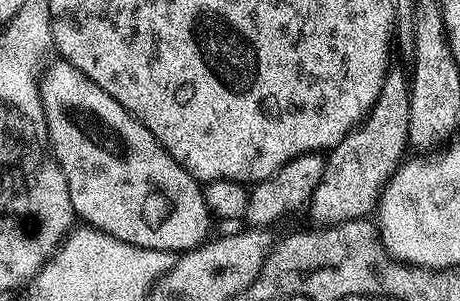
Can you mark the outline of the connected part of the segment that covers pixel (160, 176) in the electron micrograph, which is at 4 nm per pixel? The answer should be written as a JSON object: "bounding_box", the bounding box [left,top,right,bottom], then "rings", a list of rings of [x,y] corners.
{"bounding_box":[38,59,210,255],"rings":[[[56,59],[52,66],[43,70],[42,76],[38,81],[40,102],[44,108],[44,118],[46,119],[46,127],[48,128],[48,144],[52,150],[52,155],[60,164],[60,170],[66,175],[66,183],[70,191],[70,203],[72,204],[72,212],[77,218],[80,217],[85,226],[102,231],[106,235],[110,235],[114,239],[122,239],[122,243],[130,243],[137,245],[143,249],[157,249],[158,251],[166,251],[173,255],[188,252],[189,249],[196,249],[209,240],[208,221],[210,222],[210,214],[206,207],[206,199],[201,182],[195,177],[188,174],[187,169],[183,169],[178,162],[171,157],[162,147],[162,143],[158,143],[158,139],[154,139],[154,135],[150,135],[150,131],[146,131],[146,127],[141,121],[130,111],[126,111],[126,107],[122,107],[122,103],[118,103],[118,99],[114,99],[110,95],[106,95],[106,91],[102,91],[102,87],[98,87],[98,83],[94,83],[86,74],[78,67],[74,67],[68,61]]]}

